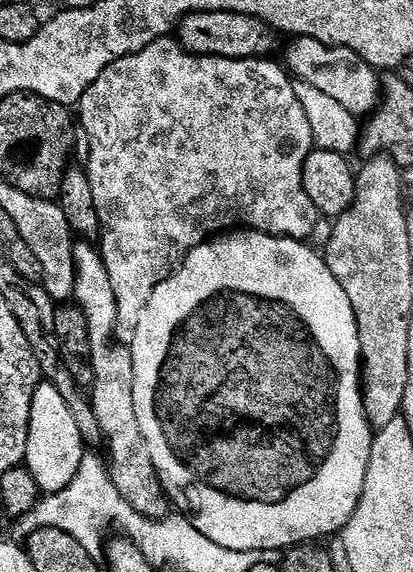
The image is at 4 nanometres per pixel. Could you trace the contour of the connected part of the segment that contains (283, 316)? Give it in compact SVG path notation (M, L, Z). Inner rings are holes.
M229 231L206 241L191 250L185 262L155 287L147 307L143 307L143 315L139 315L139 327L131 348L135 367L135 419L139 419L139 431L143 431L143 439L147 439L147 451L151 451L165 496L178 514L188 517L198 531L207 535L207 539L231 551L285 551L321 539L317 537L332 538L340 534L363 495L375 431L364 411L362 360L355 311L347 292L328 270L324 256L317 249L290 237L252 231Z

